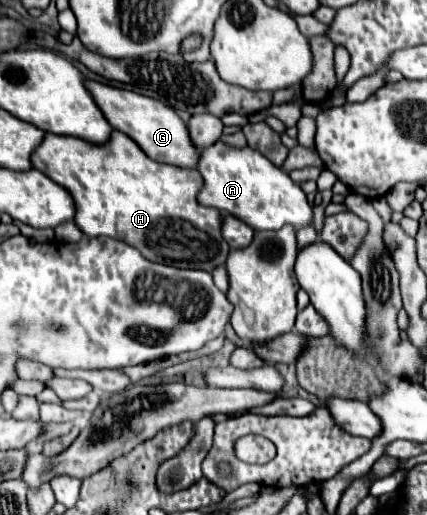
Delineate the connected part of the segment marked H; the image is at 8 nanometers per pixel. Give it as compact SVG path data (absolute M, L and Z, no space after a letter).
M119 130L111 132L111 140L107 140L103 148L95 148L95 144L75 140L73 136L45 134L45 140L41 140L39 148L33 152L33 168L39 168L55 184L69 190L75 202L73 220L91 238L109 236L123 240L137 248L147 260L175 268L199 268L211 272L227 260L229 244L221 236L221 212L197 202L197 192L203 186L201 174L195 168L175 168L151 160L127 134Z

